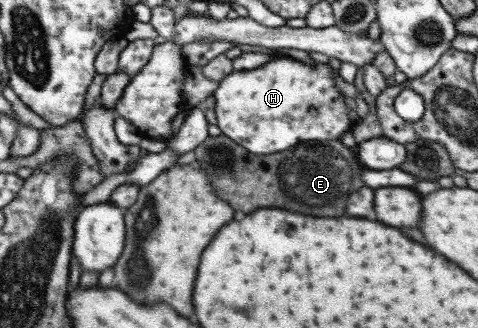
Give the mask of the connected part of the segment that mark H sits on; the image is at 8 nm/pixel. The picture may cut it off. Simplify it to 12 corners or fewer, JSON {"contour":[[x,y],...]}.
{"contour":[[273,55],[213,91],[250,153],[338,140],[354,124],[336,70]]}

